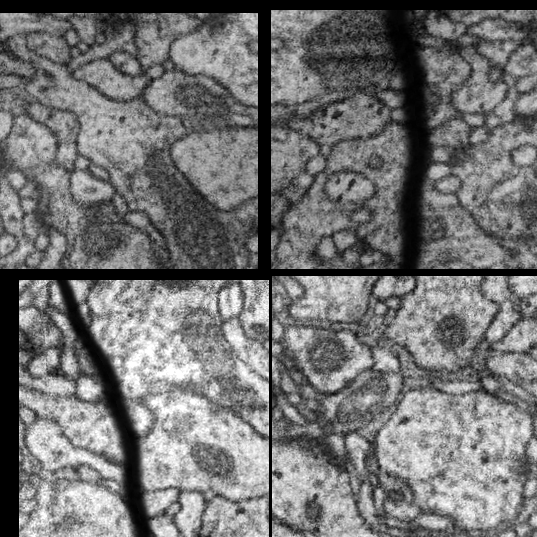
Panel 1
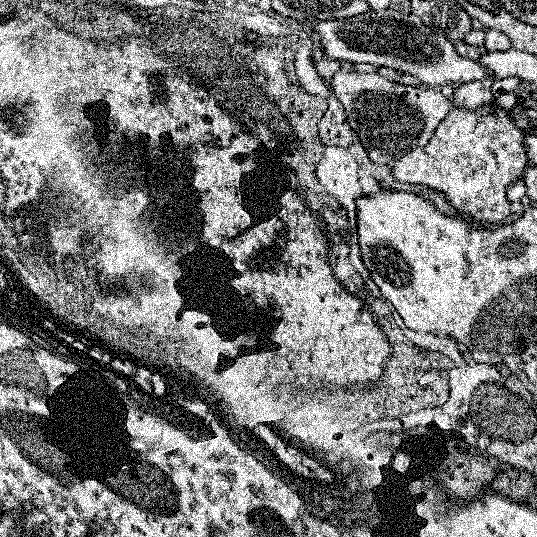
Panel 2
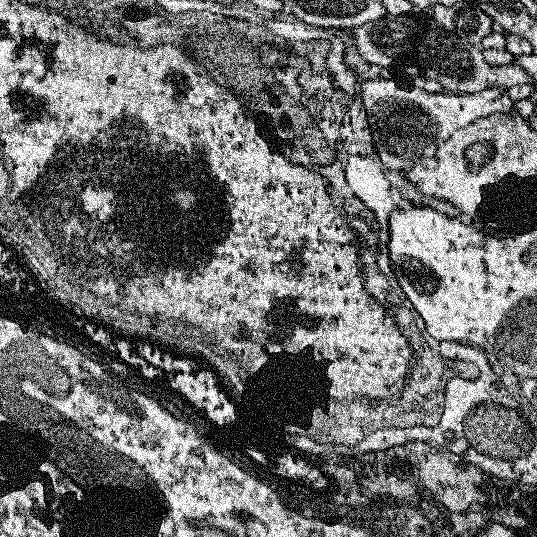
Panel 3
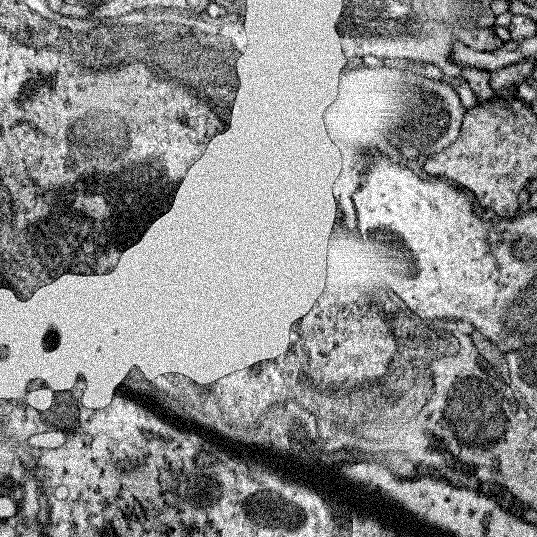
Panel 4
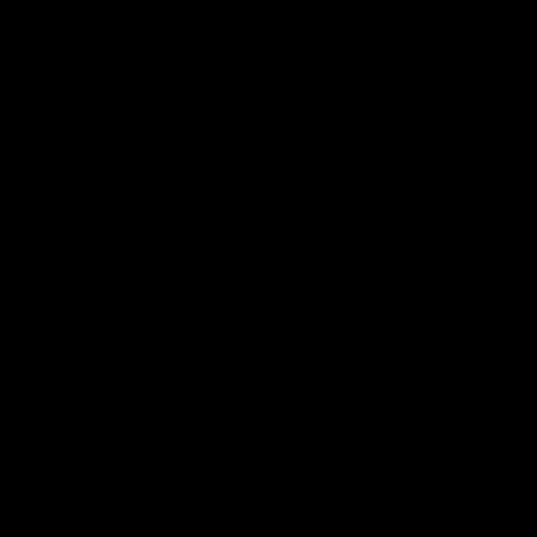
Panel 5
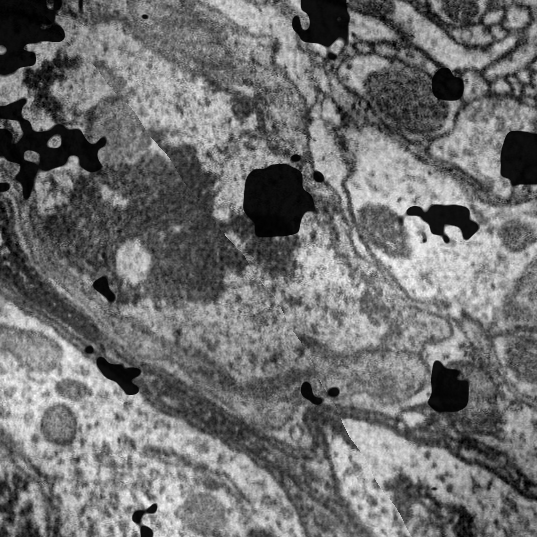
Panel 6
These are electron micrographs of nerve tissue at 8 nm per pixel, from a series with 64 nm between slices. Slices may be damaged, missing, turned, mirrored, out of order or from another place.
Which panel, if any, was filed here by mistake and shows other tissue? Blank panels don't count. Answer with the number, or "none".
1

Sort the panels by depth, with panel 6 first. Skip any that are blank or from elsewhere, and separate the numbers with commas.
6, 4, 2, 3

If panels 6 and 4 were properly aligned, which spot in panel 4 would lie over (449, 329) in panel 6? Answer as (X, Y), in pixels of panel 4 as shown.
(455, 337)

